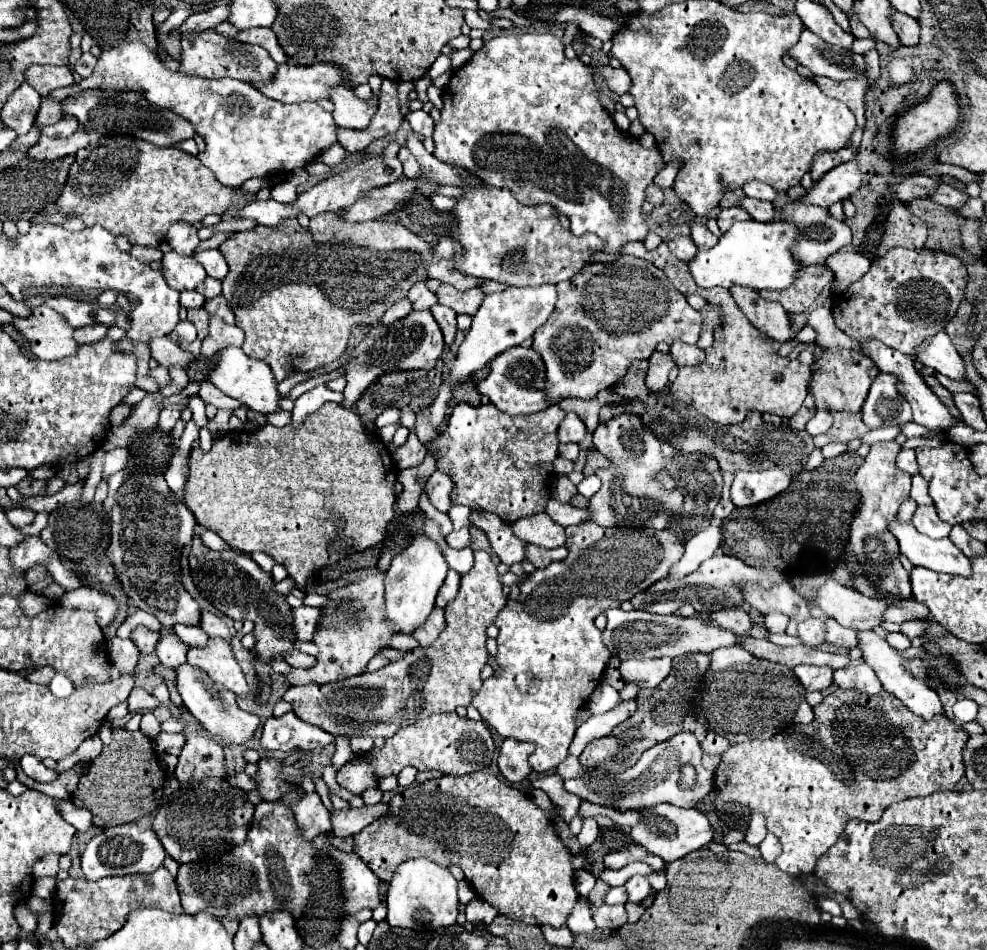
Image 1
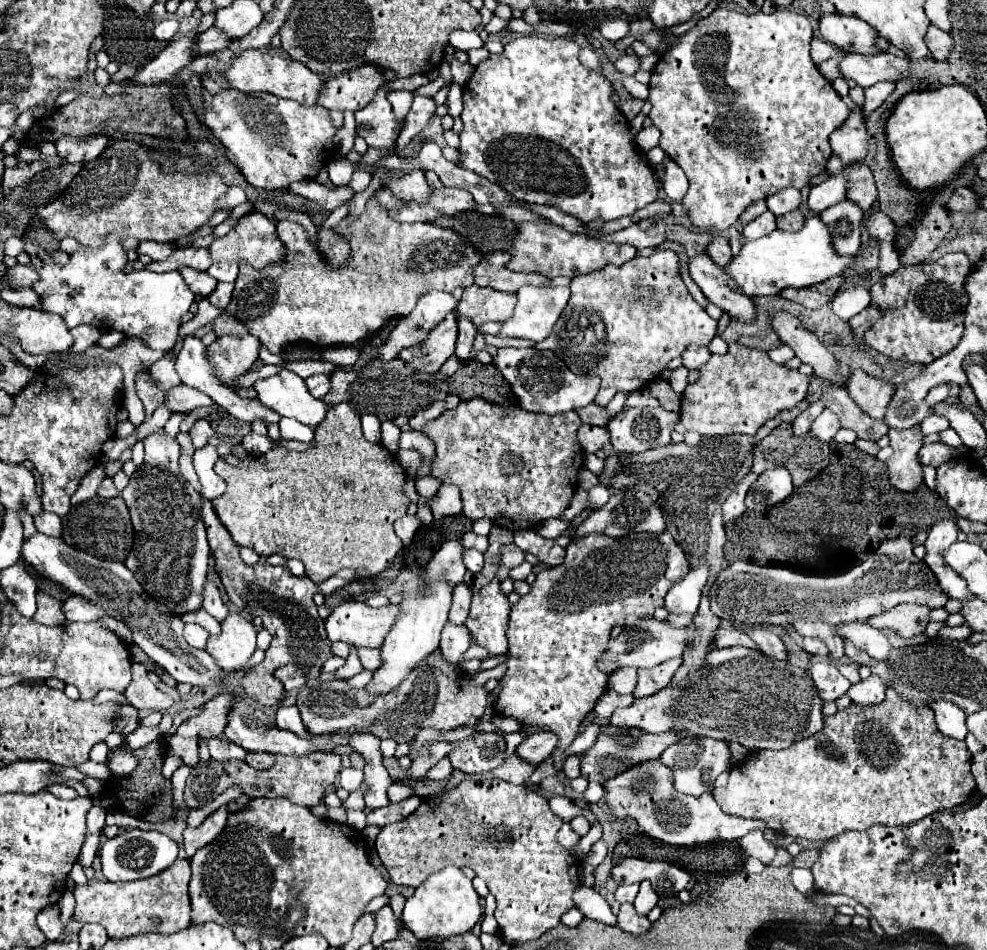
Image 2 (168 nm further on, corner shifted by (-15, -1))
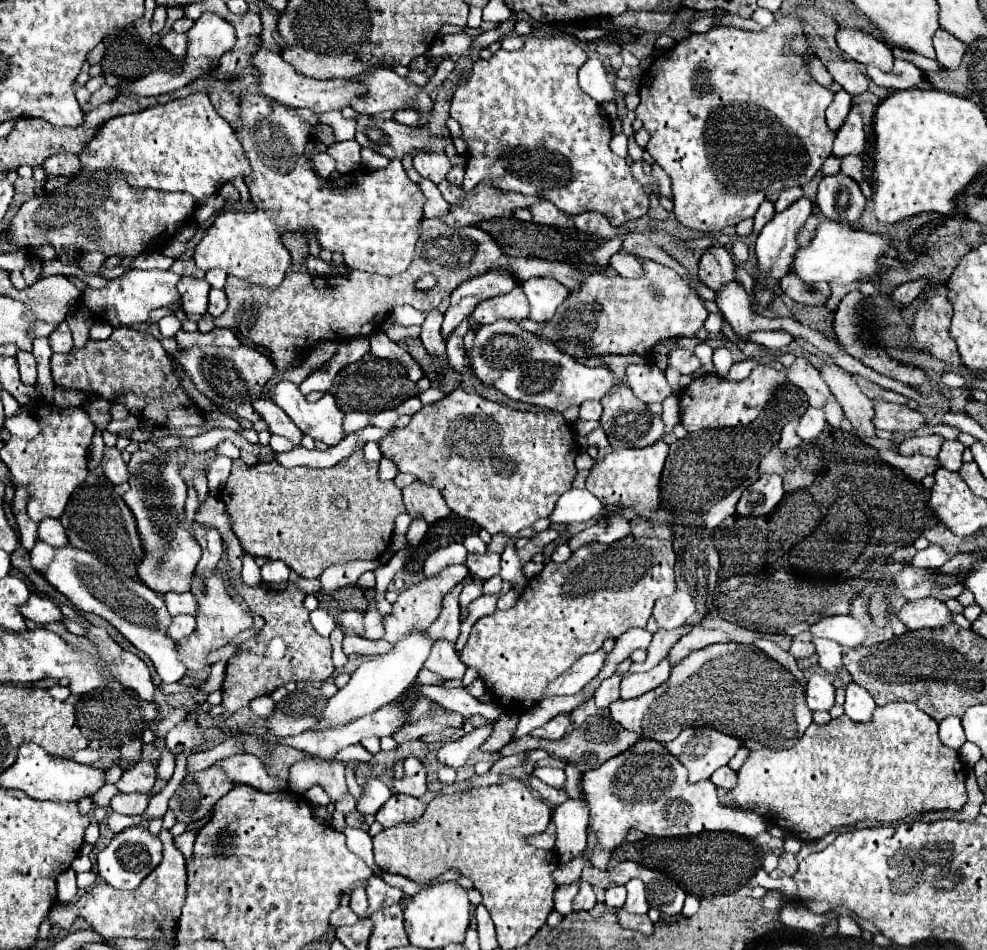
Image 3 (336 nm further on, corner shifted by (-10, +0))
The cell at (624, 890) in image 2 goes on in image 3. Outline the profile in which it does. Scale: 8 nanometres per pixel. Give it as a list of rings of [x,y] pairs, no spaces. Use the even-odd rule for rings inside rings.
[[[612,886],[612,888],[606,890],[606,900],[604,900],[604,904],[606,904],[610,910],[622,908],[624,900],[626,900],[626,888],[624,888],[624,886]]]

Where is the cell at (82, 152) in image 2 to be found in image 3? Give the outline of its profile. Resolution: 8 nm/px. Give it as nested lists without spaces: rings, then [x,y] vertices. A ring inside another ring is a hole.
[[[68,152],[62,156],[52,156],[44,164],[44,172],[48,176],[74,176],[80,170],[78,156],[70,156]]]

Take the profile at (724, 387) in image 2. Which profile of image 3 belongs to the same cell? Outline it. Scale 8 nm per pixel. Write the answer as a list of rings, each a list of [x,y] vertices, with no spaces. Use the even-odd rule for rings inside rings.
[[[756,366],[752,374],[740,382],[728,382],[714,374],[700,376],[680,392],[680,420],[688,432],[748,426],[758,418],[768,398],[784,380],[786,380],[784,370],[774,370],[770,366]]]

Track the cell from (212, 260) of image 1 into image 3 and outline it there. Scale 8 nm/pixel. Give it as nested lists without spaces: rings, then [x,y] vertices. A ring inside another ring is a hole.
[[[208,270],[204,278],[206,278],[206,282],[212,288],[222,288],[224,282],[226,282],[226,272],[222,272],[222,270]]]

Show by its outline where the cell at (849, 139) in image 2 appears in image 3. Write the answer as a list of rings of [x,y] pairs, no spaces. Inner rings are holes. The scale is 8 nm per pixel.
[[[840,90],[840,92],[834,94],[834,100],[832,100],[832,104],[828,106],[828,110],[826,110],[828,126],[836,132],[836,130],[844,124],[848,112],[850,112],[850,94],[844,92],[844,90]]]

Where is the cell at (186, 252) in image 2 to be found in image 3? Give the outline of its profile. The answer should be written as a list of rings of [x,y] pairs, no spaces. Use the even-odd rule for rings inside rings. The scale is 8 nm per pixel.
[[[176,260],[170,268],[172,272],[176,272],[178,276],[192,276],[192,278],[204,278],[204,272],[200,268],[196,268],[194,260]]]

